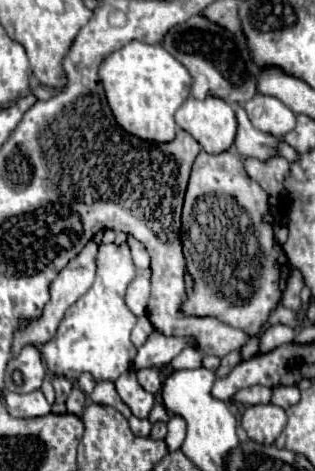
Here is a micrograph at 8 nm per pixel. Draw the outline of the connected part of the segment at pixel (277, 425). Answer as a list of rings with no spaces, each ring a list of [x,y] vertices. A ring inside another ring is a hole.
[[[272,402],[248,406],[242,414],[240,424],[250,440],[256,440],[260,444],[272,444],[286,426],[286,412]]]

